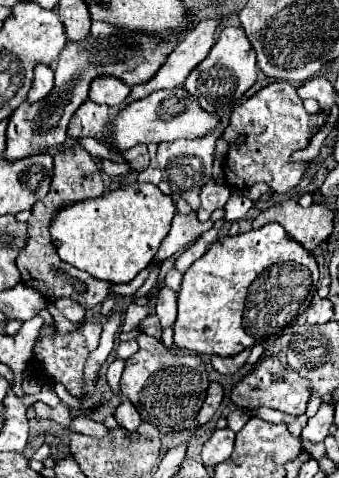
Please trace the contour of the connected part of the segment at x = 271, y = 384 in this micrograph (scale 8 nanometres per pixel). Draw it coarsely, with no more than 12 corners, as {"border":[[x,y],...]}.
{"border":[[278,358],[232,388],[242,408],[304,414],[310,382]]}

